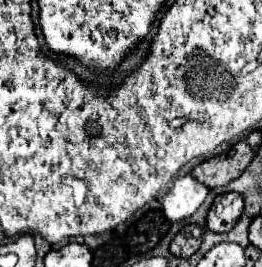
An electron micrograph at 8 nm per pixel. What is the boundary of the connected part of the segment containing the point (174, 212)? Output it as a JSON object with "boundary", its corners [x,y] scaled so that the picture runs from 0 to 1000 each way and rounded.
{"boundary":[[[725,655],[679,663],[656,708],[618,745],[618,783],[641,828],[695,828],[748,798],[748,783],[779,760],[794,730],[794,700],[733,670]]]}

